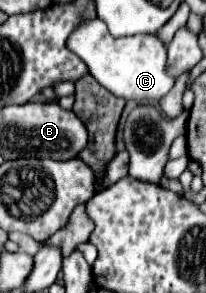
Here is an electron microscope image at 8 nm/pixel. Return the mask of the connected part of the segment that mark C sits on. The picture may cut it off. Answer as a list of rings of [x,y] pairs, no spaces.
[[[98,18],[92,22],[82,22],[80,28],[72,32],[68,38],[68,48],[78,54],[90,68],[90,74],[114,96],[158,104],[176,84],[176,78],[168,72],[168,56],[166,44],[158,36],[136,34],[128,38],[114,38],[104,22]]]

